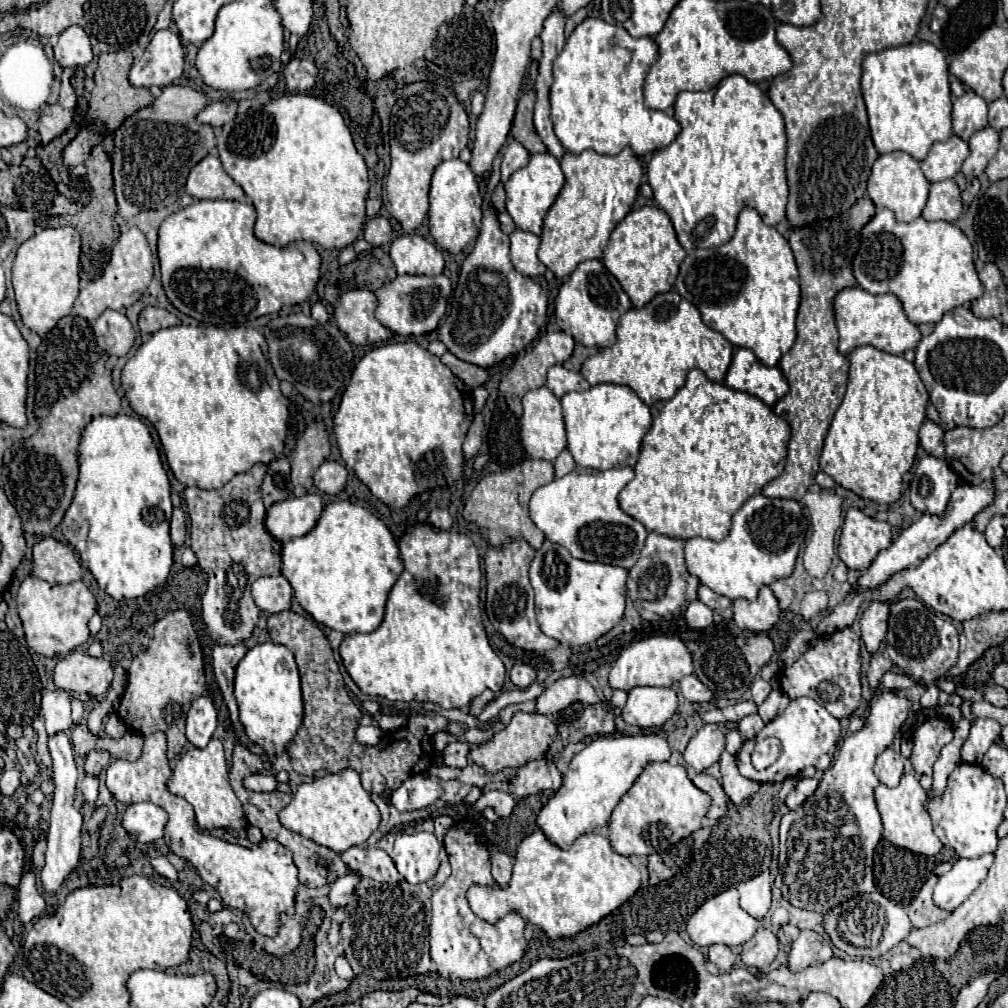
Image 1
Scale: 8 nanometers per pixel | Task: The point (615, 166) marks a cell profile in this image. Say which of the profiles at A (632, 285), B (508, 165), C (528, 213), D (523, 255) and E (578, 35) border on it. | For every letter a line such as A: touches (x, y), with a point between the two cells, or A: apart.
A: touches (612, 231)
B: apart
C: touches (556, 197)
D: touches (537, 254)
E: touches (606, 154)

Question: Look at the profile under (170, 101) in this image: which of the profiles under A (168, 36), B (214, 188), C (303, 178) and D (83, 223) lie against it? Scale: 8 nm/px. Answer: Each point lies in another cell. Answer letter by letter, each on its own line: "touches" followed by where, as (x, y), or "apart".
A: touches (167, 85)
B: touches (193, 167)
C: touches (216, 140)
D: touches (114, 187)

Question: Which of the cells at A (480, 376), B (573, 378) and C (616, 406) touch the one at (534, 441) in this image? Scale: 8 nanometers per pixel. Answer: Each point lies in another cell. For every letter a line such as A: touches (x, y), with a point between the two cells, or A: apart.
A: apart
B: touches (552, 392)
C: touches (563, 423)

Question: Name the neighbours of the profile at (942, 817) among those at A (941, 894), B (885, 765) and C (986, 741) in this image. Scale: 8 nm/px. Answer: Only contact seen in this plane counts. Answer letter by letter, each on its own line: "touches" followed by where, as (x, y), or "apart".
A: touches (976, 857)
B: apart
C: touches (971, 763)

